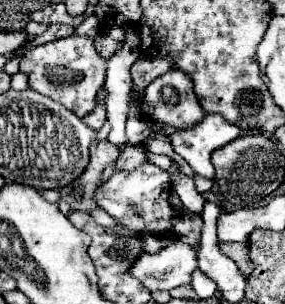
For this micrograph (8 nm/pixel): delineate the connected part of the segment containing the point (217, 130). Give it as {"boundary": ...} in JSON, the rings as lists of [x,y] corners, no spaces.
{"boundary":[[[205,114],[197,126],[187,130],[175,130],[171,126],[165,126],[161,122],[153,122],[155,132],[165,134],[175,152],[187,160],[187,164],[193,168],[193,172],[213,180],[215,168],[211,164],[211,152],[225,146],[233,138],[239,136],[239,128],[231,122],[225,122],[221,114]]]}

